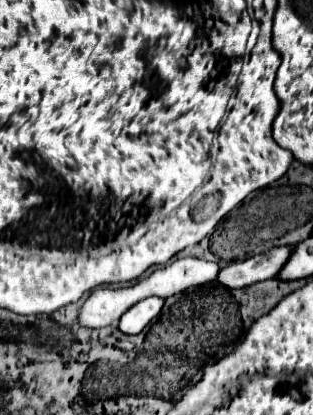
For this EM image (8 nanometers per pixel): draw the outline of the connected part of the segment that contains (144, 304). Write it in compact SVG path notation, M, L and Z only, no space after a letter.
M145 298L137 302L133 308L129 308L121 320L119 320L119 330L123 334L139 334L163 308L163 298Z

